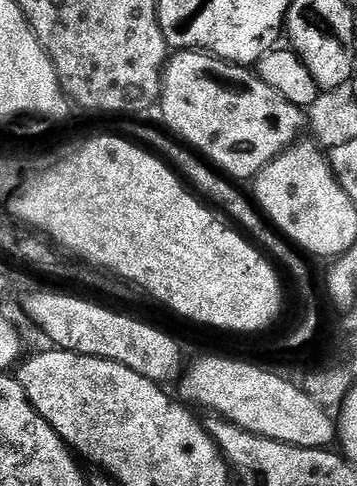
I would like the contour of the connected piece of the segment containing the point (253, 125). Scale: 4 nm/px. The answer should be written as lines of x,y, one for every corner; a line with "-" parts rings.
193,50
168,57
159,83
158,106
162,125
231,180
254,179
277,155
300,141
308,125
304,107
289,104
283,94
270,90
259,81
258,73

